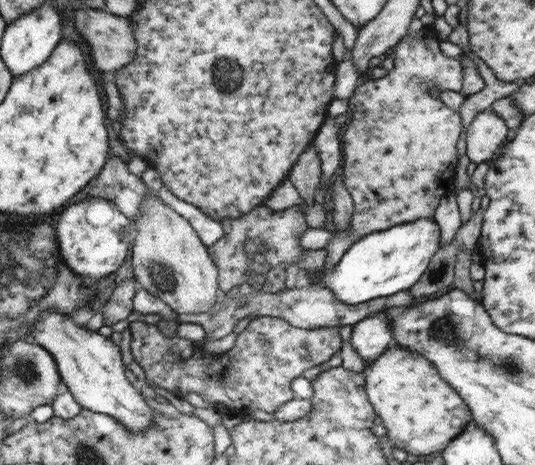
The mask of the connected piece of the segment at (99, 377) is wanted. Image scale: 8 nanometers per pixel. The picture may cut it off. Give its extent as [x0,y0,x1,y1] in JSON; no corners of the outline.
[31,308,154,432]

